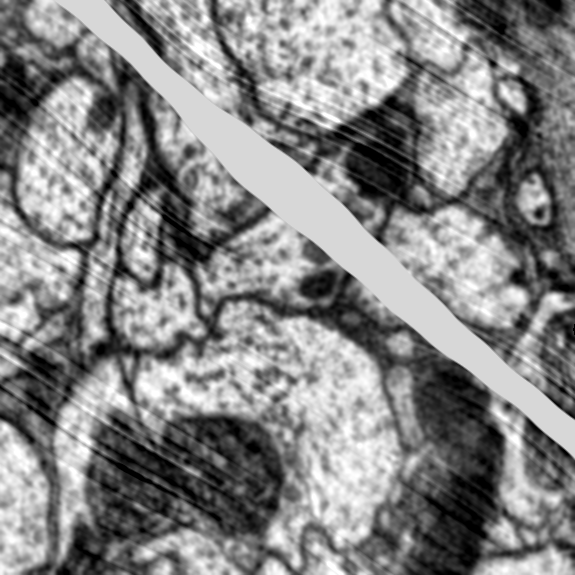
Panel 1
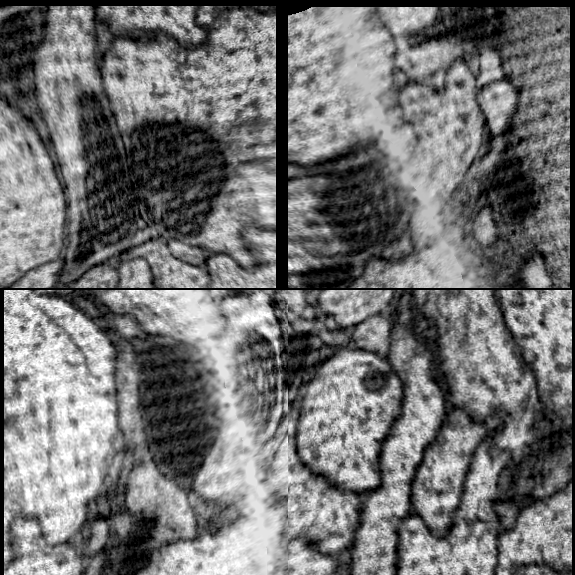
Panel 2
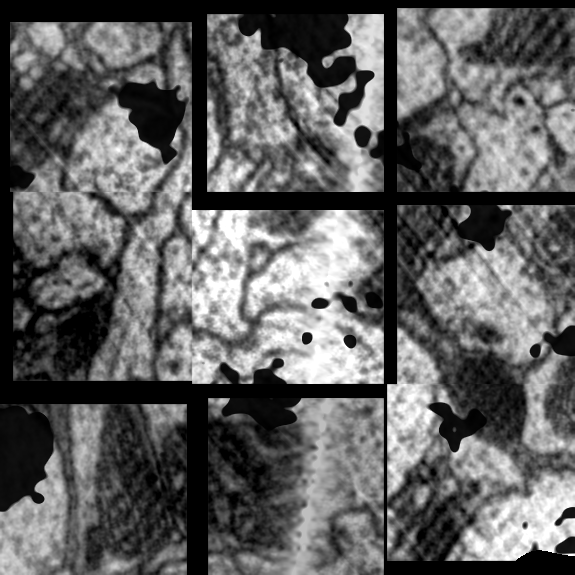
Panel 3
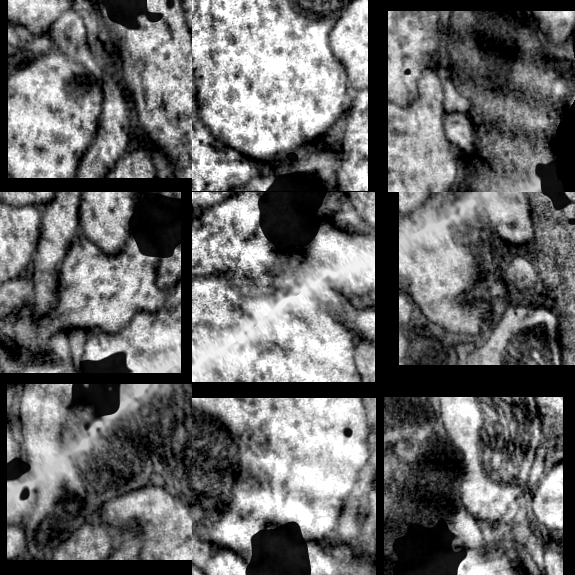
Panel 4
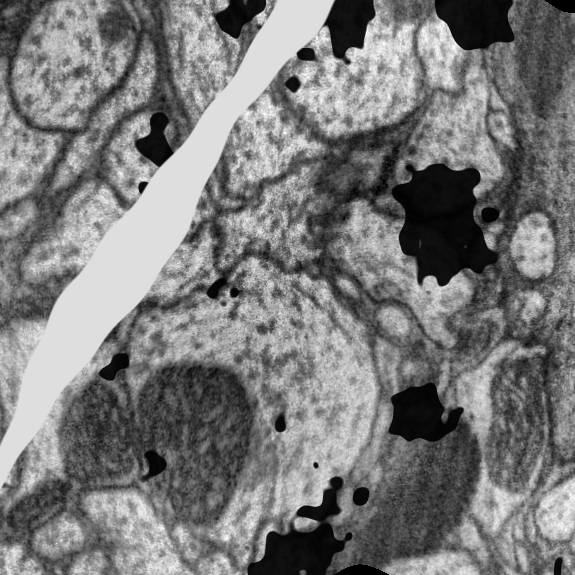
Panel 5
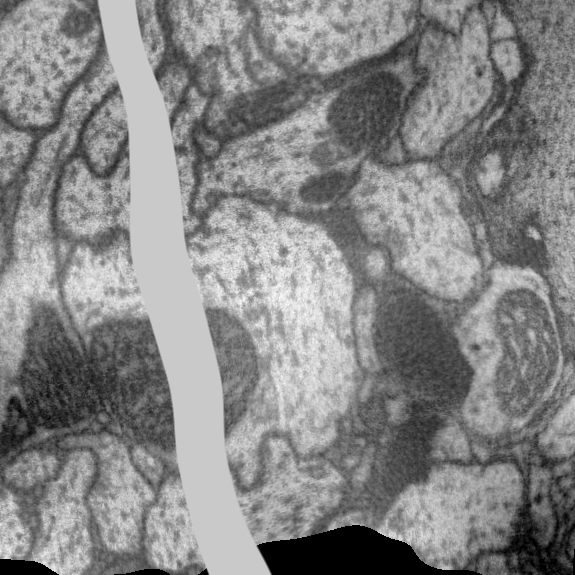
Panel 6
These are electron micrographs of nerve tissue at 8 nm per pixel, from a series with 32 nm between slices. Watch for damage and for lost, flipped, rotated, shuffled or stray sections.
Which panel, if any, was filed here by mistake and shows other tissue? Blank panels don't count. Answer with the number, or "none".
none

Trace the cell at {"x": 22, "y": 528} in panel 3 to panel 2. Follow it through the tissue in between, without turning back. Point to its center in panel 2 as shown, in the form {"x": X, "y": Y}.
{"x": 19, "y": 211}

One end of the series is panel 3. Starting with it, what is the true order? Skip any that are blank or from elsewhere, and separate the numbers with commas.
3, 2, 6, 1, 4, 5

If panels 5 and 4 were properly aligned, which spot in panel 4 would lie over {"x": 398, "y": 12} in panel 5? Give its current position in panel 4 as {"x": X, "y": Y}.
{"x": 305, "y": 20}

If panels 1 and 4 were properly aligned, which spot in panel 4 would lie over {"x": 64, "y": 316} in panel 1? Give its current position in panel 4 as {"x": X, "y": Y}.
{"x": 14, "y": 287}

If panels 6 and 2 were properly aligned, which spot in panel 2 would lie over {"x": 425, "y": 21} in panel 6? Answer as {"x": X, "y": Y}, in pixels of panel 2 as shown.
{"x": 402, "y": 74}

